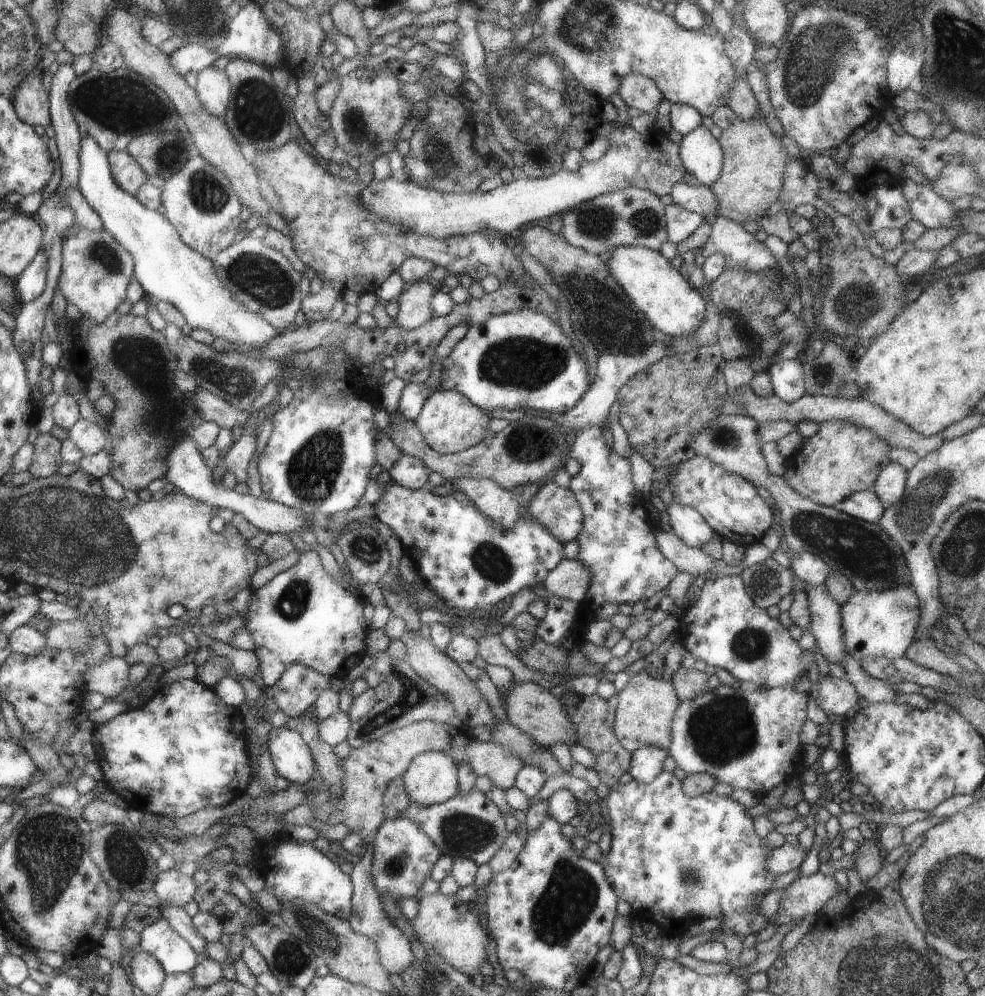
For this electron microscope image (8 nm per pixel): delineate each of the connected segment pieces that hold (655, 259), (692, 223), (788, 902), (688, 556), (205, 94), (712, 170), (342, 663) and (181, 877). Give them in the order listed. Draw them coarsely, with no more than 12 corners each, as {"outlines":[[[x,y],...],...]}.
{"outlines":[[[619,246],[605,259],[634,306],[687,337],[709,301],[660,251]],[[674,203],[665,206],[667,240],[688,238],[703,215]],[[833,876],[797,878],[780,906],[795,918],[816,918],[835,896]],[[653,532],[659,552],[679,571],[705,576],[714,559],[682,544],[675,534]],[[203,68],[197,92],[204,110],[223,119],[230,100],[224,71]],[[704,125],[683,135],[685,172],[709,187],[723,150]],[[314,549],[241,617],[268,688],[366,664],[364,604]],[[178,868],[160,871],[151,889],[162,905],[186,906],[197,885]]]}

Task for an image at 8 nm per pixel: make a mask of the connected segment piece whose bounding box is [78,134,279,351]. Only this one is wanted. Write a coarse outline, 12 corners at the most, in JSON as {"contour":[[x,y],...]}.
{"contour":[[82,134],[78,188],[146,295],[244,349],[279,333]]}

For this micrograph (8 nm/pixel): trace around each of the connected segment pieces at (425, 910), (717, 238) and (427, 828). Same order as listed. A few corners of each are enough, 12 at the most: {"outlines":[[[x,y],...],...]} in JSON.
{"outlines":[[[424,893],[410,924],[426,953],[469,977],[489,933],[456,894]],[[716,218],[702,252],[726,269],[764,273],[778,266],[763,241]],[[476,788],[432,806],[415,820],[452,859],[488,864],[510,822]]]}

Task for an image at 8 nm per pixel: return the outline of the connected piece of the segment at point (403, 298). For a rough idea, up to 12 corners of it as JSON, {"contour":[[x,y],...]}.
{"contour":[[432,280],[409,284],[394,324],[413,329],[434,316]]}

